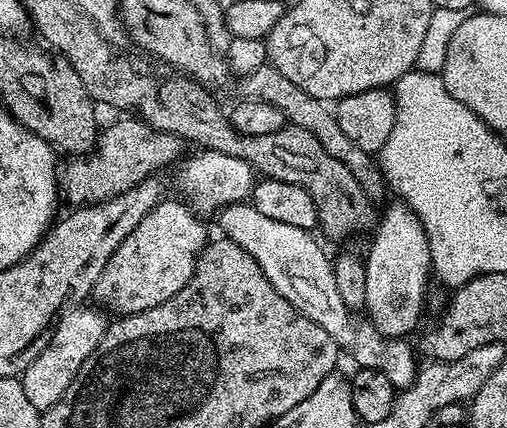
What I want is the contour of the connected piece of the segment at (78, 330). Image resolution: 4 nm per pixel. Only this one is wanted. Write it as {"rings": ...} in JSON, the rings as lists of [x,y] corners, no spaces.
{"rings":[[[81,304],[74,310],[67,310],[58,320],[54,328],[54,336],[46,339],[42,352],[38,352],[38,357],[32,361],[30,368],[26,368],[20,378],[22,388],[26,392],[30,404],[38,411],[48,410],[70,388],[70,380],[86,364],[86,356],[98,348],[98,340],[108,331],[109,319],[104,319],[105,311],[100,308],[91,310],[88,304]]]}

